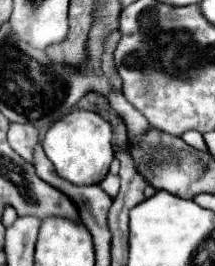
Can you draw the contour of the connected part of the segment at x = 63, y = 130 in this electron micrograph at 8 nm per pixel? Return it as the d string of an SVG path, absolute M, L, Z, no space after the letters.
M75 110L67 114L65 118L57 120L43 138L43 150L47 158L53 162L55 172L77 186L89 186L99 184L107 172L109 164L115 158L113 146L111 146L111 126L105 122L99 114L87 112L87 110Z

